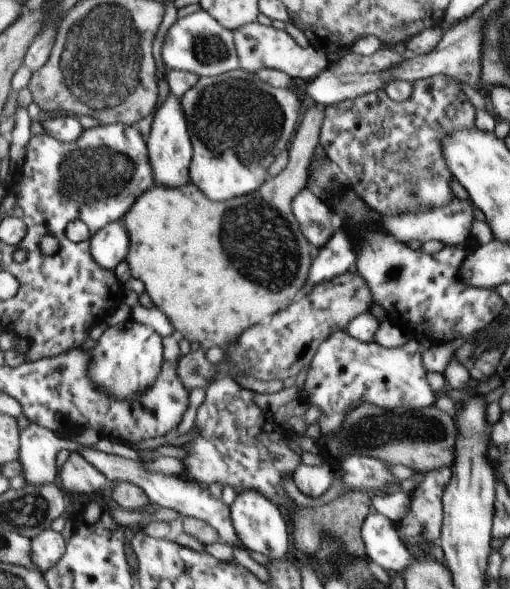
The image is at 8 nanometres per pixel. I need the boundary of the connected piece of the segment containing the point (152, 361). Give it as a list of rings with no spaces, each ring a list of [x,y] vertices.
[[[132,318],[123,324],[109,326],[98,339],[98,344],[90,351],[94,354],[90,377],[102,391],[122,401],[136,399],[140,392],[155,383],[166,361],[164,338],[153,327],[141,324]]]

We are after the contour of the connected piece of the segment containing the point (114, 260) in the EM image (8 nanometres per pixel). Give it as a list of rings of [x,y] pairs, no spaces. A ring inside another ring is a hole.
[[[124,219],[103,227],[101,231],[90,236],[88,241],[95,260],[105,268],[113,270],[127,260],[132,242]]]

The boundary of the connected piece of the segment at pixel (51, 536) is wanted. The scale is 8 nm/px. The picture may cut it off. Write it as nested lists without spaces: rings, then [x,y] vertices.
[[[47,529],[32,539],[32,559],[39,569],[47,572],[61,562],[68,543],[59,532]]]

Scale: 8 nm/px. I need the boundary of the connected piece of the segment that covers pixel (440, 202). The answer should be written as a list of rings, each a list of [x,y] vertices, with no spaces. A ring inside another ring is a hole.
[[[443,74],[414,80],[410,97],[397,102],[391,100],[383,89],[377,89],[349,101],[333,106],[324,105],[324,120],[320,129],[320,149],[333,161],[344,175],[349,188],[373,212],[397,216],[418,209],[445,207],[454,198],[449,182],[454,178],[442,155],[442,141],[451,131],[470,129],[474,126],[476,108],[469,103],[458,81]]]

